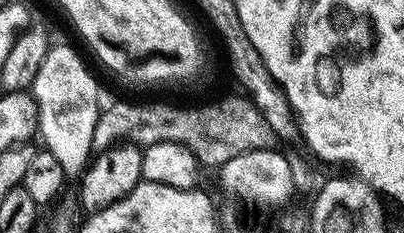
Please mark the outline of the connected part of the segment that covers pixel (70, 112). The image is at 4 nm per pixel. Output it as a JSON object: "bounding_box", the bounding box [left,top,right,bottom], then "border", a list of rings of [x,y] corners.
{"bounding_box":[31,44,103,179],"border":[[[53,44],[34,78],[31,93],[41,108],[39,138],[45,141],[42,142],[44,149],[52,152],[59,164],[63,164],[66,179],[80,179],[95,154],[92,141],[103,109],[96,76],[71,47]]]}

